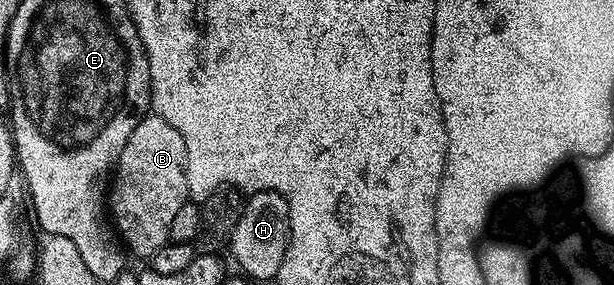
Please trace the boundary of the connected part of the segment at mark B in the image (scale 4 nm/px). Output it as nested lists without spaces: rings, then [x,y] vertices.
[[[148,113],[144,115],[143,120],[139,122],[137,129],[133,129],[133,133],[129,133],[129,141],[125,141],[125,149],[121,149],[121,157],[113,168],[113,182],[109,187],[109,219],[124,248],[126,248],[130,254],[132,251],[133,254],[140,255],[140,257],[143,258],[143,261],[150,260],[152,255],[157,253],[162,246],[169,242],[169,224],[173,222],[173,217],[177,214],[177,209],[181,209],[181,205],[188,202],[188,199],[185,141],[181,137],[181,133],[177,133],[177,129],[173,129],[173,125],[169,125],[169,121],[165,121],[160,115]]]

